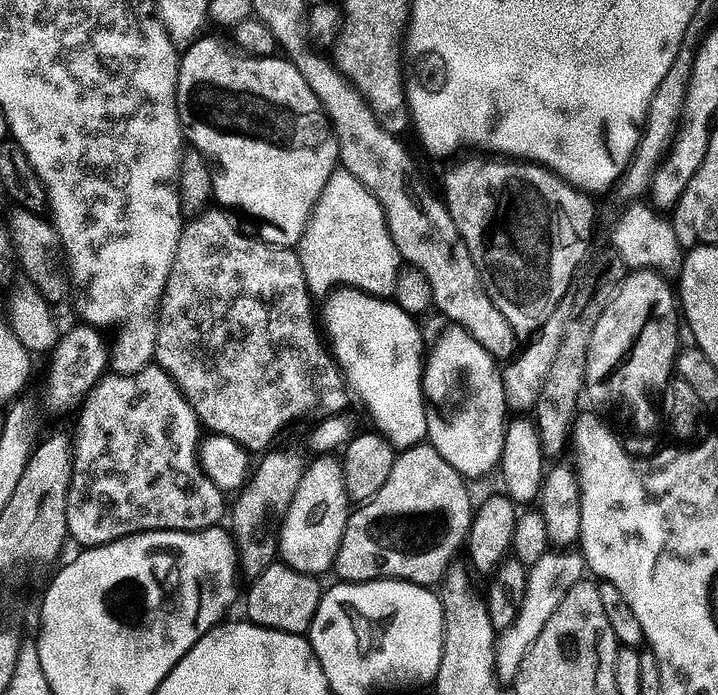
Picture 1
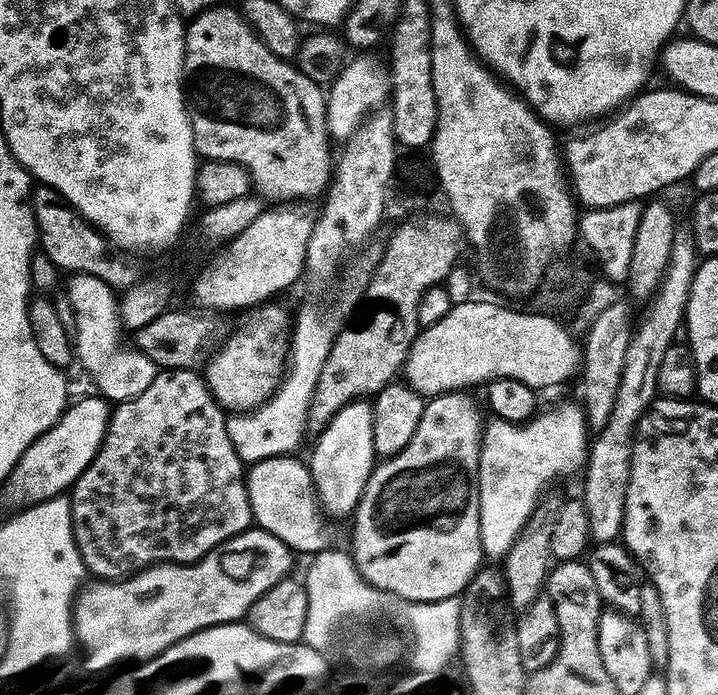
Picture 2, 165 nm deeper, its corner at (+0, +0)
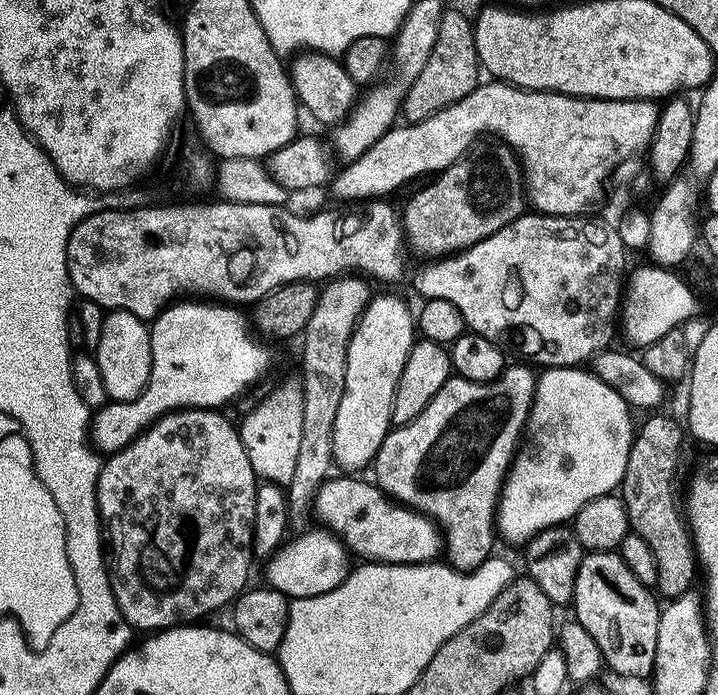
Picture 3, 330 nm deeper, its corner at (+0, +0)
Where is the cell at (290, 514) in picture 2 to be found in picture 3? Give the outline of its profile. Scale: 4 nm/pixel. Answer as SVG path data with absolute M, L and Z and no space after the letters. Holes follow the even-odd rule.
M344 478L348 480L325 479L316 496L314 516L321 520L323 527L333 536L339 536L345 548L353 557L361 556L361 561L374 564L431 564L441 559L445 551L443 535L433 520L429 520L420 512L412 508L405 508L397 504L389 496L385 496L382 489L375 483L360 480L364 478Z

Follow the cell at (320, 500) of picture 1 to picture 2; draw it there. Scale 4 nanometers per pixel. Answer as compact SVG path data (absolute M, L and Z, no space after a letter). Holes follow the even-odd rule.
M368 402L347 404L329 422L327 430L319 433L317 440L320 441L312 452L310 467L321 509L329 517L330 515L351 517L360 504L360 499L364 497L372 473L376 471L378 457L374 446L372 409L373 405Z

